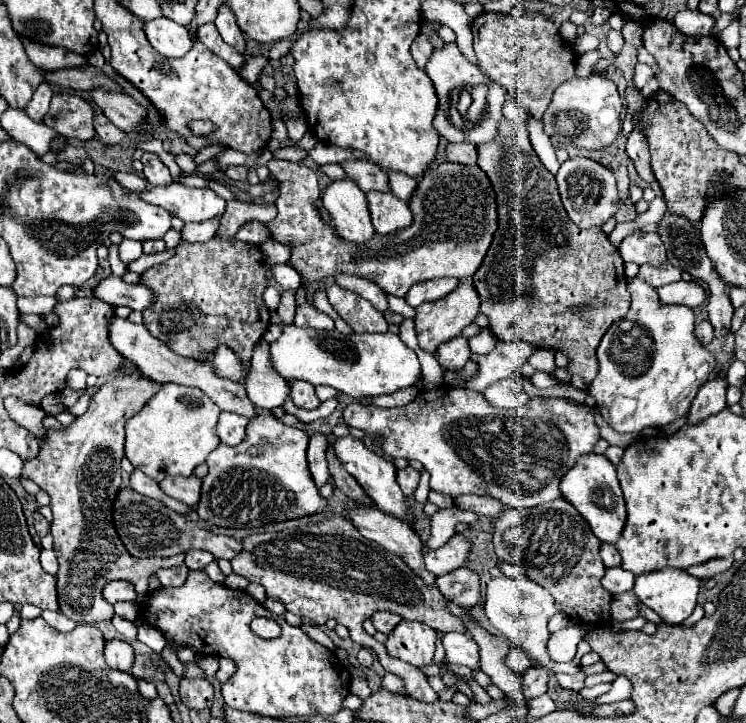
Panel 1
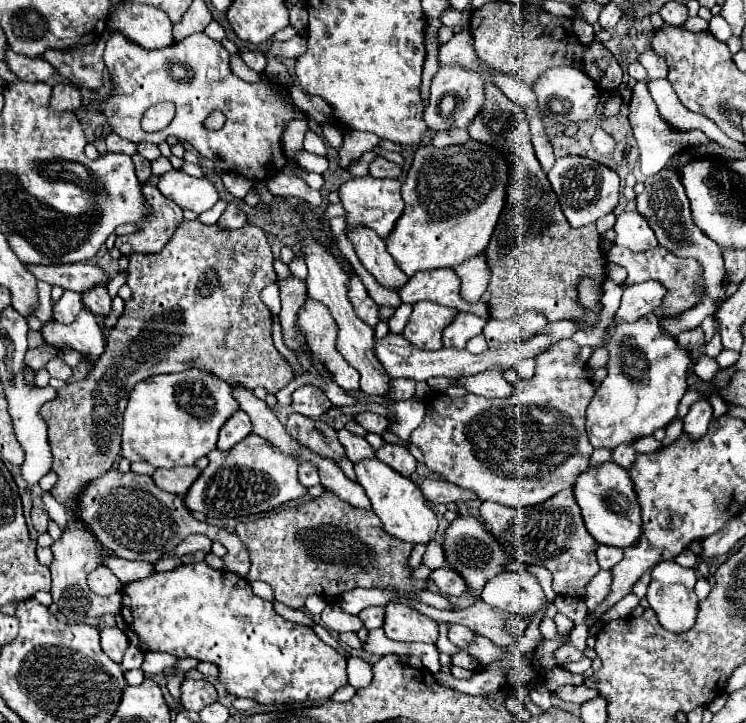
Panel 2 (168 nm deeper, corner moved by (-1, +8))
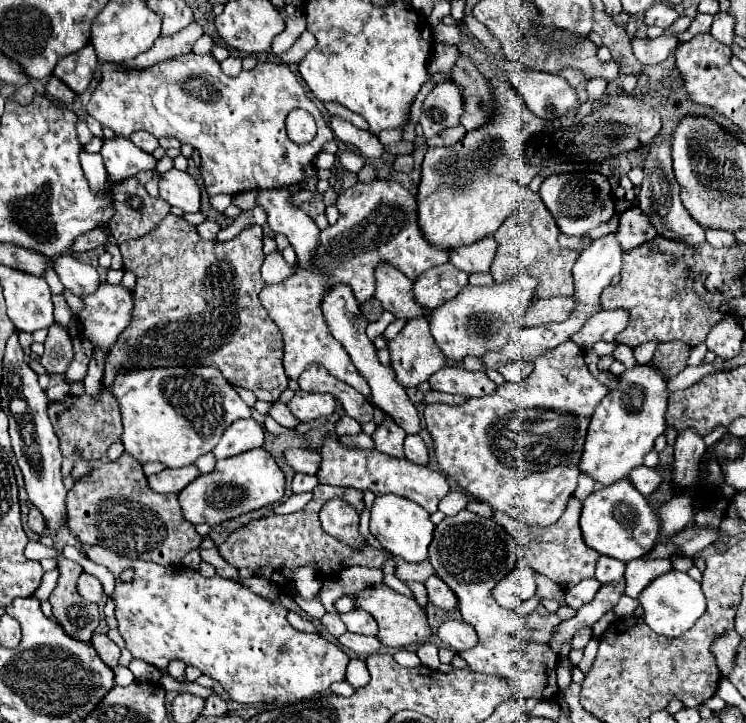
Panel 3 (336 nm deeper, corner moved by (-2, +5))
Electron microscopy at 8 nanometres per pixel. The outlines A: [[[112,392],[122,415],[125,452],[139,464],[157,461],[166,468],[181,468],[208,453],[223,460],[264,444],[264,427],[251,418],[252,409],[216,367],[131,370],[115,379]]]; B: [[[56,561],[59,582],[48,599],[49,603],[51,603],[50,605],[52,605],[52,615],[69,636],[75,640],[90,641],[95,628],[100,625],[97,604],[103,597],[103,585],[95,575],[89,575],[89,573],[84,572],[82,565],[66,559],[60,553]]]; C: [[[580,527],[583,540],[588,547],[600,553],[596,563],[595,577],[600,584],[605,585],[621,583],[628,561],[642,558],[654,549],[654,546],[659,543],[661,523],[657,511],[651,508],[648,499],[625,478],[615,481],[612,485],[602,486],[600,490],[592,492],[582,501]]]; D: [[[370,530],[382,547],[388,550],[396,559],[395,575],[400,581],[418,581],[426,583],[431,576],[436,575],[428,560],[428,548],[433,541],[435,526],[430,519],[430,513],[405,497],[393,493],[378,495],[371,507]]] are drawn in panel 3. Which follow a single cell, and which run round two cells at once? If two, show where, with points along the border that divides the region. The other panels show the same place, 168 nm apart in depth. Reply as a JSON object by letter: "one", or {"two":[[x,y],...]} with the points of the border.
{"A":{"two":[[250,418],[235,420],[218,438],[212,452]]},"B":{"two":[[83,571],[76,579],[76,590],[88,600],[97,603]]},"C":{"two":[[600,555],[606,554],[626,563]]},"D":{"two":[[395,558],[402,557],[408,562],[416,563],[421,560],[427,560]]}}

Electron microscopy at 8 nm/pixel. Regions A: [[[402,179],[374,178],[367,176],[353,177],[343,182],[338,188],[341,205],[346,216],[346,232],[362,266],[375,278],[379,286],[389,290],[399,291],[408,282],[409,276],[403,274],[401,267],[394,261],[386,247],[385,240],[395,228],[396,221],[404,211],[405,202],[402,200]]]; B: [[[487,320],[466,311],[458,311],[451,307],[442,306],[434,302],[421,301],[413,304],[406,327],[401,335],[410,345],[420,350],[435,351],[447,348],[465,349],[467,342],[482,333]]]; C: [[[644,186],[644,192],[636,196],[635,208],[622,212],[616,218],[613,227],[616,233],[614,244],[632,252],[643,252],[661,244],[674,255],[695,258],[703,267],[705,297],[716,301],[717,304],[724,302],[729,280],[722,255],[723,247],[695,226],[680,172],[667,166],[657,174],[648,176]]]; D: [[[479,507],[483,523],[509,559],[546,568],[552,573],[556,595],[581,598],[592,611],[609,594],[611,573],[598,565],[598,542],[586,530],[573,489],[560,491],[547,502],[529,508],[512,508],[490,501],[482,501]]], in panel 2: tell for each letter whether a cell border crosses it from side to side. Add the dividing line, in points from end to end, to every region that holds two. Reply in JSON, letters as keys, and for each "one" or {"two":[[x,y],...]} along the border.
{"A":{"two":[[347,234],[356,226],[369,227],[384,241]]},"B":{"two":[[458,312],[441,332],[440,338],[443,346]]},"C":{"two":[[635,207],[647,221],[658,243]]},"D":{"two":[[600,571],[585,584],[585,592],[582,598]]}}

